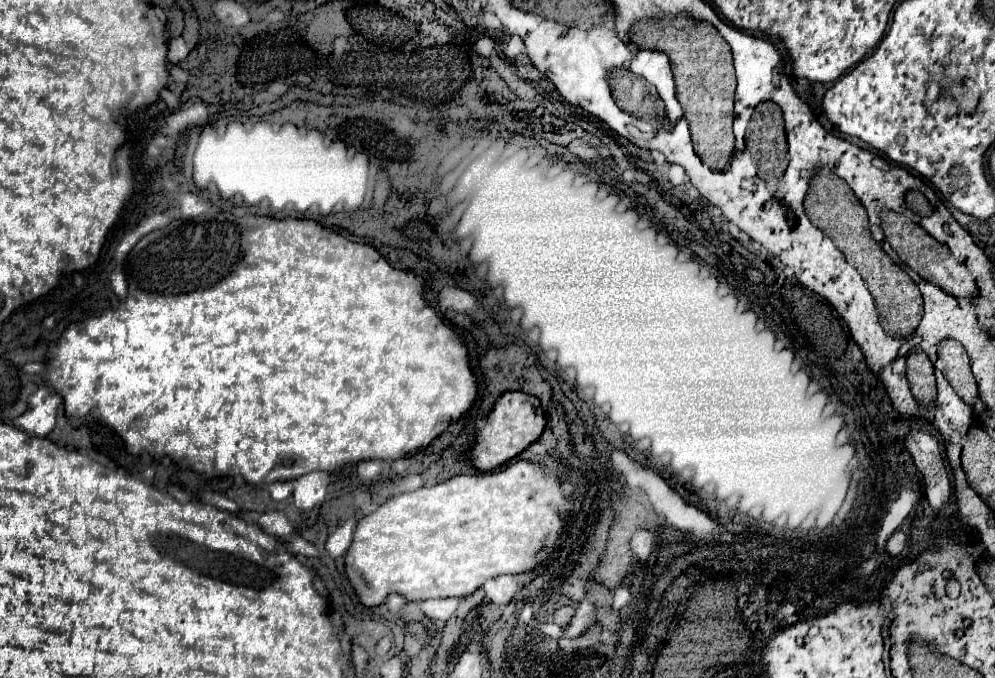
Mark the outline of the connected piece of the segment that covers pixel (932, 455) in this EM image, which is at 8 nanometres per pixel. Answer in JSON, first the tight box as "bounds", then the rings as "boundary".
{"bounds":[906,432,950,512],"boundary":[[[918,432],[914,436],[908,436],[906,448],[924,478],[926,498],[930,506],[938,512],[948,504],[950,498],[950,480],[938,450],[938,442],[930,432]]]}

